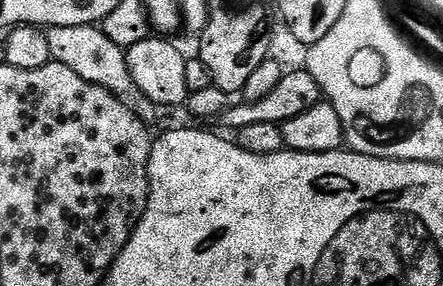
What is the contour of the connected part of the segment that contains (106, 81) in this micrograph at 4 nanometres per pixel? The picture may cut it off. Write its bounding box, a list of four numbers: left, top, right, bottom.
[47,24,158,122]

